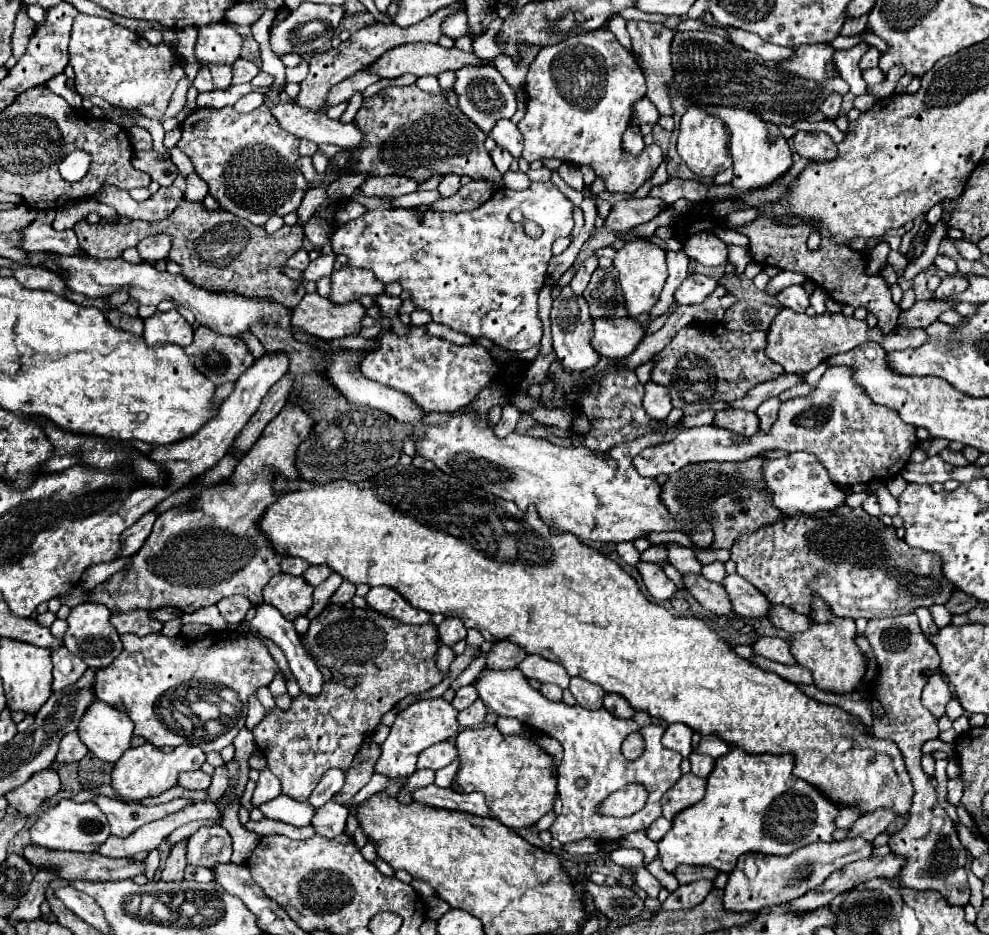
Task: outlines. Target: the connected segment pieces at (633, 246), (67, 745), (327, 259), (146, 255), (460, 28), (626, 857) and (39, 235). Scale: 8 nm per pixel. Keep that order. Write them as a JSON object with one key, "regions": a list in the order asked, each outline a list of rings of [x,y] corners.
{"regions":[[[[627,241],[623,249],[617,251],[617,257],[613,259],[613,265],[619,271],[619,283],[625,297],[625,309],[627,317],[635,319],[641,313],[647,313],[655,307],[659,301],[659,295],[663,291],[665,279],[667,279],[667,265],[665,265],[665,251],[659,245],[645,243],[645,241]]],[[[65,733],[65,737],[59,743],[59,751],[55,755],[57,763],[77,763],[85,757],[87,747],[81,743],[81,739],[73,733]]],[[[331,253],[331,255],[325,255],[323,259],[321,259],[321,255],[319,255],[319,257],[317,257],[315,261],[311,261],[309,267],[303,271],[303,277],[305,277],[307,281],[319,281],[321,277],[331,275],[331,273],[327,271],[327,267],[333,269],[333,263],[335,263],[335,255],[333,255],[333,253]]],[[[153,235],[153,237],[145,237],[139,245],[137,251],[145,261],[159,261],[159,259],[167,259],[171,249],[171,237],[169,235]]],[[[465,11],[453,13],[453,15],[449,15],[449,17],[443,21],[443,33],[445,33],[447,37],[451,37],[451,39],[463,37],[463,35],[467,33],[467,29],[469,29],[469,25],[467,25],[467,15],[465,15]]],[[[615,849],[609,853],[611,861],[621,867],[641,867],[643,865],[643,853],[639,849]]],[[[39,211],[37,219],[23,231],[23,249],[25,251],[53,251],[63,255],[77,255],[79,245],[73,229],[55,231],[51,227],[53,215],[49,211]]]]}

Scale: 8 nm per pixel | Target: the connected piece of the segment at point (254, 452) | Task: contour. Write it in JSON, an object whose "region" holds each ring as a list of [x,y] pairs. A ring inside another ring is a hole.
{"region":[[[293,405],[283,407],[283,411],[279,411],[279,415],[265,427],[265,431],[261,433],[259,441],[247,451],[249,455],[245,455],[245,457],[239,461],[237,469],[235,469],[233,475],[231,475],[235,487],[233,487],[233,489],[229,489],[229,487],[225,487],[225,489],[207,489],[207,491],[203,491],[203,495],[201,495],[197,501],[193,501],[191,505],[173,507],[173,509],[169,509],[167,513],[161,513],[161,515],[157,517],[155,525],[153,525],[153,531],[151,531],[149,539],[143,543],[141,551],[137,551],[137,553],[131,557],[131,565],[127,565],[125,569],[121,569],[119,573],[115,573],[111,579],[107,579],[107,581],[103,581],[101,585],[97,585],[97,587],[89,593],[89,601],[97,601],[97,603],[109,607],[111,613],[125,613],[125,611],[131,611],[131,609],[147,609],[147,611],[151,611],[151,609],[161,609],[161,607],[173,607],[173,609],[177,609],[177,611],[181,611],[181,613],[193,613],[193,611],[197,611],[197,609],[201,609],[201,607],[215,605],[215,603],[217,603],[219,599],[223,599],[223,597],[229,597],[229,595],[243,595],[243,597],[247,597],[247,599],[257,607],[257,605],[261,603],[261,589],[263,589],[263,585],[265,585],[273,575],[277,575],[277,573],[281,571],[281,569],[279,569],[279,559],[281,559],[281,555],[275,553],[275,549],[269,545],[269,541],[267,541],[267,539],[263,537],[263,533],[257,529],[257,519],[261,517],[261,511],[265,511],[267,505],[271,505],[273,499],[275,499],[275,497],[273,497],[273,487],[271,487],[271,479],[273,479],[275,473],[281,473],[285,479],[289,479],[289,481],[291,481],[291,483],[289,483],[291,489],[297,487],[297,483],[293,483],[295,479],[299,479],[299,473],[297,473],[297,469],[295,469],[295,449],[297,449],[299,443],[309,435],[311,427],[313,427],[313,421],[309,419],[309,415],[305,415],[305,411],[303,411],[301,407],[293,407]]]}

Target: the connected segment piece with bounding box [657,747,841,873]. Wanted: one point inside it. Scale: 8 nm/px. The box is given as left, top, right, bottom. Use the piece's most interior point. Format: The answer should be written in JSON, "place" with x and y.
{"place":[753,804]}

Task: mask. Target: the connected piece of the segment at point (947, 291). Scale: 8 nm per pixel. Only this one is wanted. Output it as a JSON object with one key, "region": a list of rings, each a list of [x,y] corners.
{"region":[[[945,277],[935,291],[935,299],[949,299],[953,295],[963,293],[969,287],[969,281],[965,277]]]}

